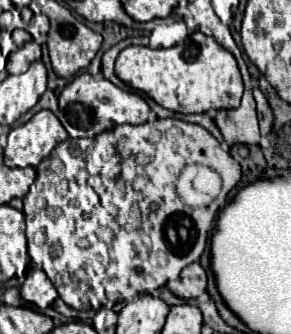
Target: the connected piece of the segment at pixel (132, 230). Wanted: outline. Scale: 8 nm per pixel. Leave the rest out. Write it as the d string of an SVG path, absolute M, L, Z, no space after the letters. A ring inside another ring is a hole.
M155 119L155 121L147 121L143 125L117 125L109 131L103 131L99 133L97 137L93 139L65 139L63 143L59 143L51 155L47 159L43 159L39 165L37 165L37 177L29 189L29 193L23 197L23 215L25 215L25 221L27 221L27 247L29 247L29 257L41 265L41 269L47 273L47 277L51 279L51 283L55 285L59 297L73 309L79 309L79 311L87 311L87 309L111 309L115 303L121 303L121 301L131 301L133 295L137 293L153 293L153 289L165 285L167 281L171 279L177 279L181 269L187 267L189 263L195 263L199 261L203 249L205 249L205 241L207 241L207 235L213 227L213 221L215 221L215 215L217 211L227 203L227 193L239 183L241 179L241 167L239 163L229 155L225 153L221 147L219 147L219 141L203 127L199 125L193 125L193 123L185 123L185 121L179 121L179 119ZM187 163L201 163L201 165L207 165L207 167L213 167L221 179L223 179L223 189L221 189L221 195L205 209L195 209L195 207L189 207L189 205L183 205L183 201L179 199L177 191L175 191L175 181L183 169L183 165ZM137 177L143 177L149 181L151 185L151 193L147 193L147 197L141 197L141 193L133 187L135 185L135 179Z

